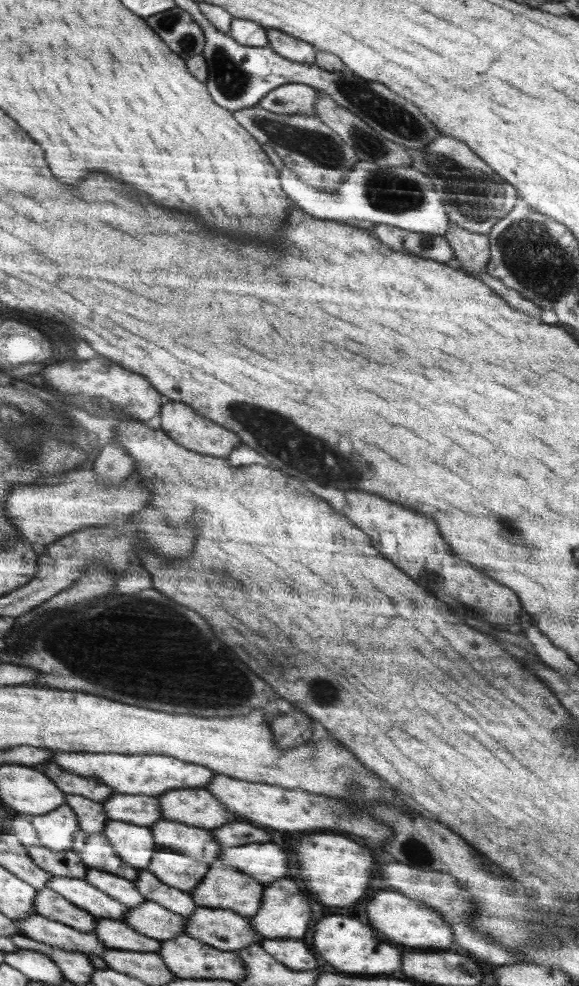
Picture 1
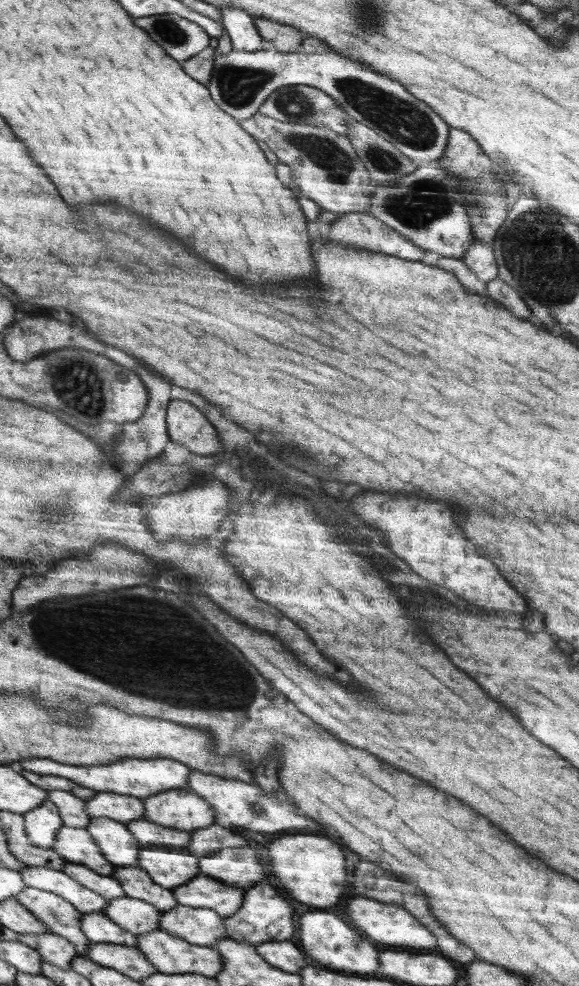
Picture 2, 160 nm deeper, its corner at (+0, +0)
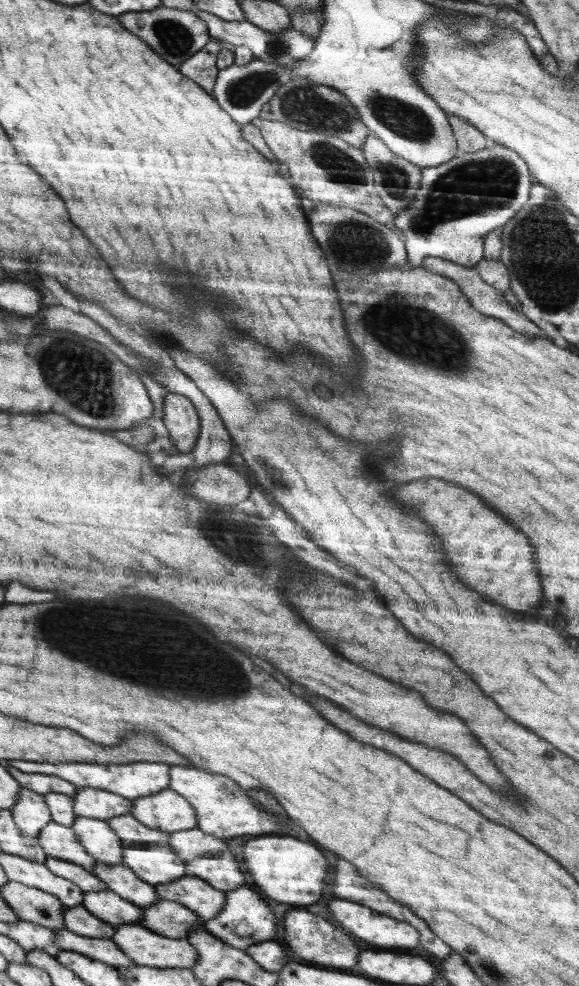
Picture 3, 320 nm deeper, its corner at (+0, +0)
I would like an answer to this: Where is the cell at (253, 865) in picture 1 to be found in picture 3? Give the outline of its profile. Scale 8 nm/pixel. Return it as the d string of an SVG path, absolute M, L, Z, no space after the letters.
M230 852L204 855L186 862L188 876L200 877L214 888L227 894L235 888L250 884L248 872Z

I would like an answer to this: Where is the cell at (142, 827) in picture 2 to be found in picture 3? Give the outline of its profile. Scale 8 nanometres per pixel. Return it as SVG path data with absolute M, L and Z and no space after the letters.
M131 814L114 817L107 820L108 825L119 834L120 841L126 847L146 847L149 845L168 844L172 834L159 829L147 828L143 822L136 820Z

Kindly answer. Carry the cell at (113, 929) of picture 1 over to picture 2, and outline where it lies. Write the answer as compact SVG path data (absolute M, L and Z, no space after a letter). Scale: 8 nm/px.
M83 913L83 932L92 943L112 943L138 946L138 935L128 932L103 913Z

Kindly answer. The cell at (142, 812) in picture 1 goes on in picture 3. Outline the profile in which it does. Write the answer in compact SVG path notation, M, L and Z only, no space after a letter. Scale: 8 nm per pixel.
M82 788L74 794L74 811L78 817L108 820L132 811L135 802L114 792Z

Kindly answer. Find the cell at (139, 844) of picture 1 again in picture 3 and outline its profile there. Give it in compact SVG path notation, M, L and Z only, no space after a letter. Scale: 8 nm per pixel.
M78 817L72 824L83 847L99 862L118 865L124 860L125 845L107 820Z

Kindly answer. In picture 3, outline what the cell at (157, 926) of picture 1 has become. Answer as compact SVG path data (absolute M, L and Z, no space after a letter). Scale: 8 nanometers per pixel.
M108 889L88 891L82 907L94 913L100 920L109 921L115 927L123 924L140 924L145 909L132 901L124 900L118 893Z

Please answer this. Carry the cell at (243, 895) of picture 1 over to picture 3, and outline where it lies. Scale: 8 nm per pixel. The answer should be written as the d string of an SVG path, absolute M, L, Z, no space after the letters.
M183 876L171 883L157 884L161 900L175 901L187 906L199 915L199 920L214 919L227 906L229 898L226 892L214 888L207 881L196 876Z

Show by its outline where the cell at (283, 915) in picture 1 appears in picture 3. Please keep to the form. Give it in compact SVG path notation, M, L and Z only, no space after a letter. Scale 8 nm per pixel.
M248 884L231 890L228 896L227 906L214 919L205 921L203 928L210 934L219 937L220 940L245 950L255 944L272 941L272 938L276 936L274 914L268 908L268 904L260 898L260 894L250 890L250 884Z

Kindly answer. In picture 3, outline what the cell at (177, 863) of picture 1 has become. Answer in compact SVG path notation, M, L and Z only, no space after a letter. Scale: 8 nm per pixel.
M167 844L125 847L122 864L154 886L187 875L186 861Z

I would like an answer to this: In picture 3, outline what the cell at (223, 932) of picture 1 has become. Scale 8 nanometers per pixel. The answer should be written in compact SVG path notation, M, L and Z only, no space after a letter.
M160 899L159 903L145 907L140 924L152 932L184 939L195 931L196 927L205 929L204 922L199 920L198 913L192 912L187 906Z

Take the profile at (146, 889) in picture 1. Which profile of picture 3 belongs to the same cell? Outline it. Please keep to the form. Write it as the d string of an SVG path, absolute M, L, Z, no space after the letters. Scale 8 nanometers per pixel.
M102 861L96 862L91 873L104 882L108 890L116 892L124 900L132 901L138 906L152 906L160 902L156 887L147 881L140 880L136 873L122 863L110 865Z

